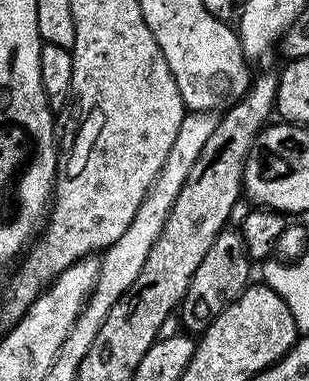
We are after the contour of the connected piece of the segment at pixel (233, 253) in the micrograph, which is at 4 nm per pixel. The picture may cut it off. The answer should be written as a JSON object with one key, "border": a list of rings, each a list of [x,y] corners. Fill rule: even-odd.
{"border":[[[234,227],[224,228],[221,234],[209,246],[205,253],[205,258],[201,261],[201,266],[197,266],[197,271],[193,273],[193,282],[189,282],[189,290],[185,290],[185,298],[179,303],[177,309],[177,320],[184,324],[186,331],[191,334],[202,334],[207,331],[207,327],[225,310],[225,306],[232,304],[235,299],[247,289],[247,285],[252,283],[251,267],[253,261],[247,255],[242,231],[233,230]]]}

